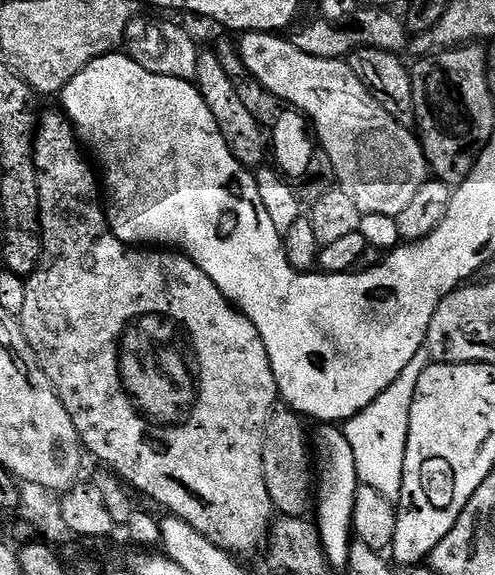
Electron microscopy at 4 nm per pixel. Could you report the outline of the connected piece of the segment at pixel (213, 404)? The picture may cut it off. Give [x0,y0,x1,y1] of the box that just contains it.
[18,112,280,555]

